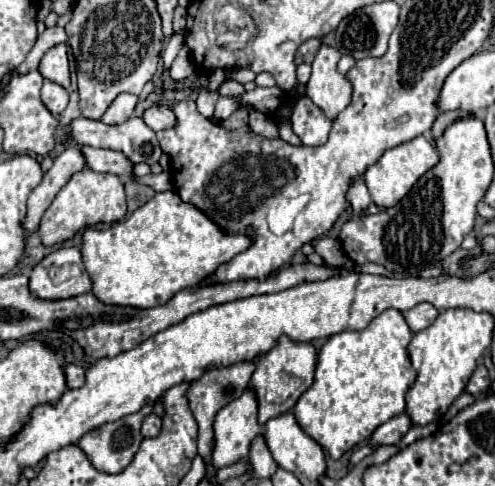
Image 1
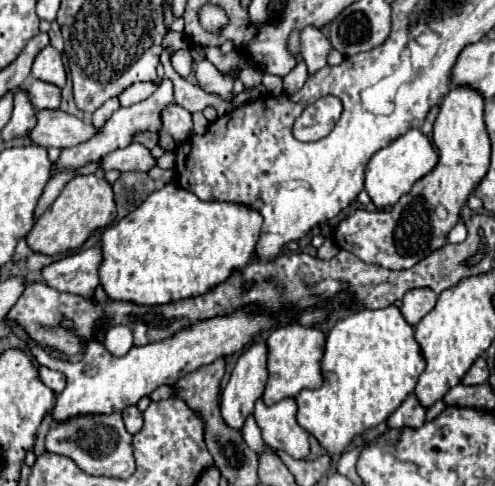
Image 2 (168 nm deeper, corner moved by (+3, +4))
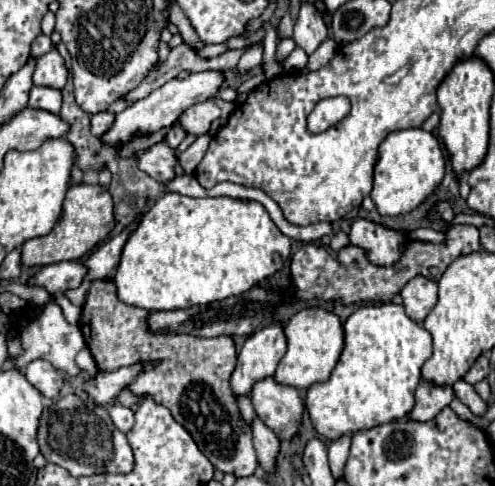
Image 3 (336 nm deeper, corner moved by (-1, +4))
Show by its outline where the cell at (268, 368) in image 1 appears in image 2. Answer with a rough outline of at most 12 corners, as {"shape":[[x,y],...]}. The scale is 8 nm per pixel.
{"shape":[[298,322],[266,340],[272,406],[320,388],[324,334]]}

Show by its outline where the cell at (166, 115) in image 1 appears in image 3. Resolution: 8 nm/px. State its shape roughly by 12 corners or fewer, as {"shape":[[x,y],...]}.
{"shape":[[220,98],[194,104],[180,116],[188,134],[206,134],[228,120],[234,104]]}

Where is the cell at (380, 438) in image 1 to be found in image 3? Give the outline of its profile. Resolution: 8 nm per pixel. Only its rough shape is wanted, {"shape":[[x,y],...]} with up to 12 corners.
{"shape":[[422,380],[412,420],[428,422],[454,398],[452,386]]}

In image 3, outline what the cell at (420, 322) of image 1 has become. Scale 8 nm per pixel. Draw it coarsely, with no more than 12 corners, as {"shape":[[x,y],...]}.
{"shape":[[416,276],[400,296],[406,314],[422,324],[438,302],[436,282]]}

